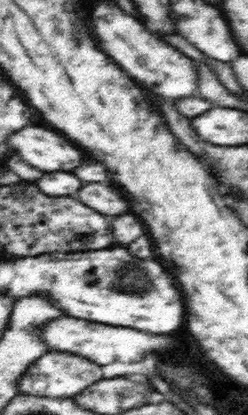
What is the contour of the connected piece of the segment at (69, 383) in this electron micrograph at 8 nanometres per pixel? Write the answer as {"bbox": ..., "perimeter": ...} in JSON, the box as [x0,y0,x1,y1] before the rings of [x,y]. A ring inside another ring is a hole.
{"bbox":[17,352,103,399],"perimeter":[[[49,352],[41,356],[39,359],[31,362],[25,371],[25,375],[21,375],[19,385],[17,385],[18,393],[23,395],[36,395],[37,397],[52,397],[53,399],[73,398],[83,389],[90,387],[93,383],[103,379],[103,367],[99,367],[97,363],[91,363],[89,359],[83,357],[75,357],[75,355],[65,355],[65,353]]]}

